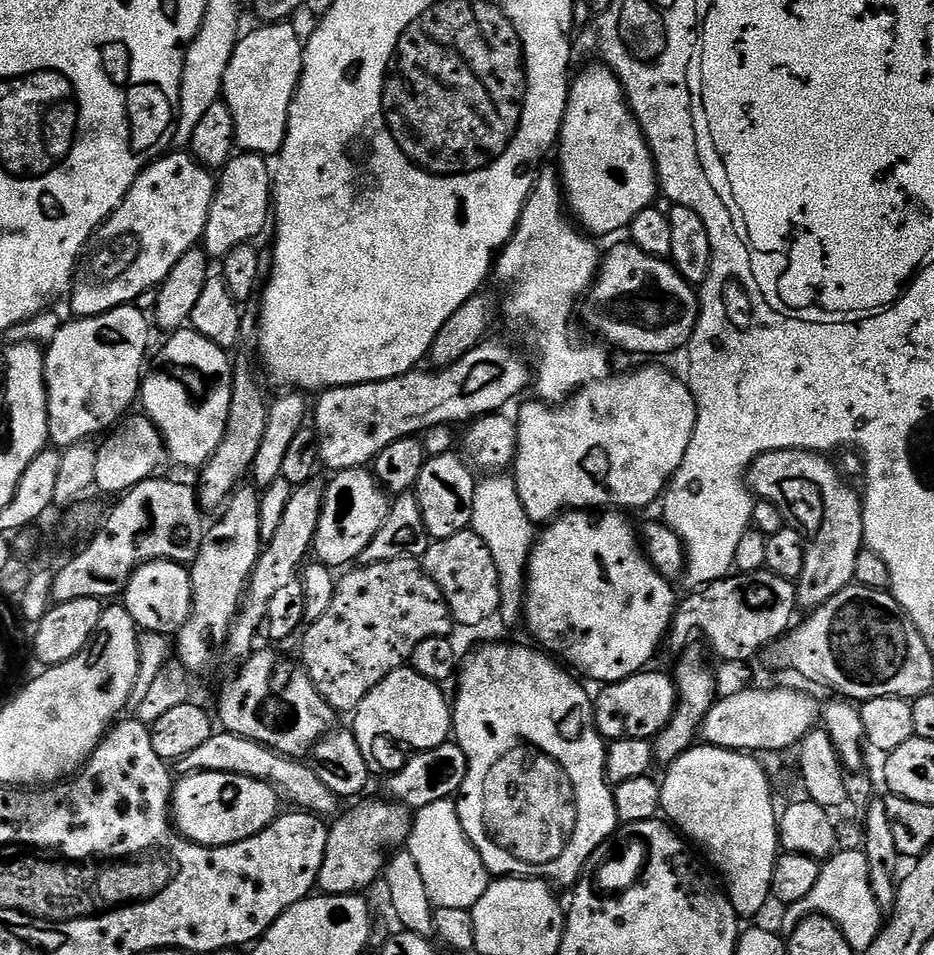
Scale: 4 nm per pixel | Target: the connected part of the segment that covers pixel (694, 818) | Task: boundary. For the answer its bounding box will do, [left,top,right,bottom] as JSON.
[660,746,782,917]

